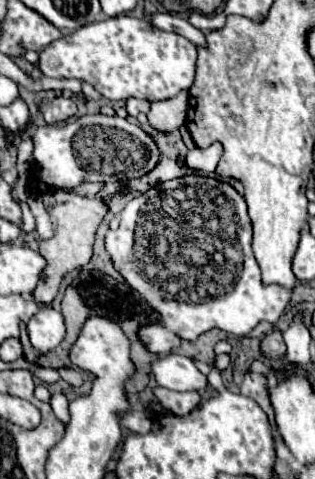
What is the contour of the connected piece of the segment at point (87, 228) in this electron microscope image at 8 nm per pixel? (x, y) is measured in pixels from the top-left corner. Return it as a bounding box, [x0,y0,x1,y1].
[33,191,107,305]

